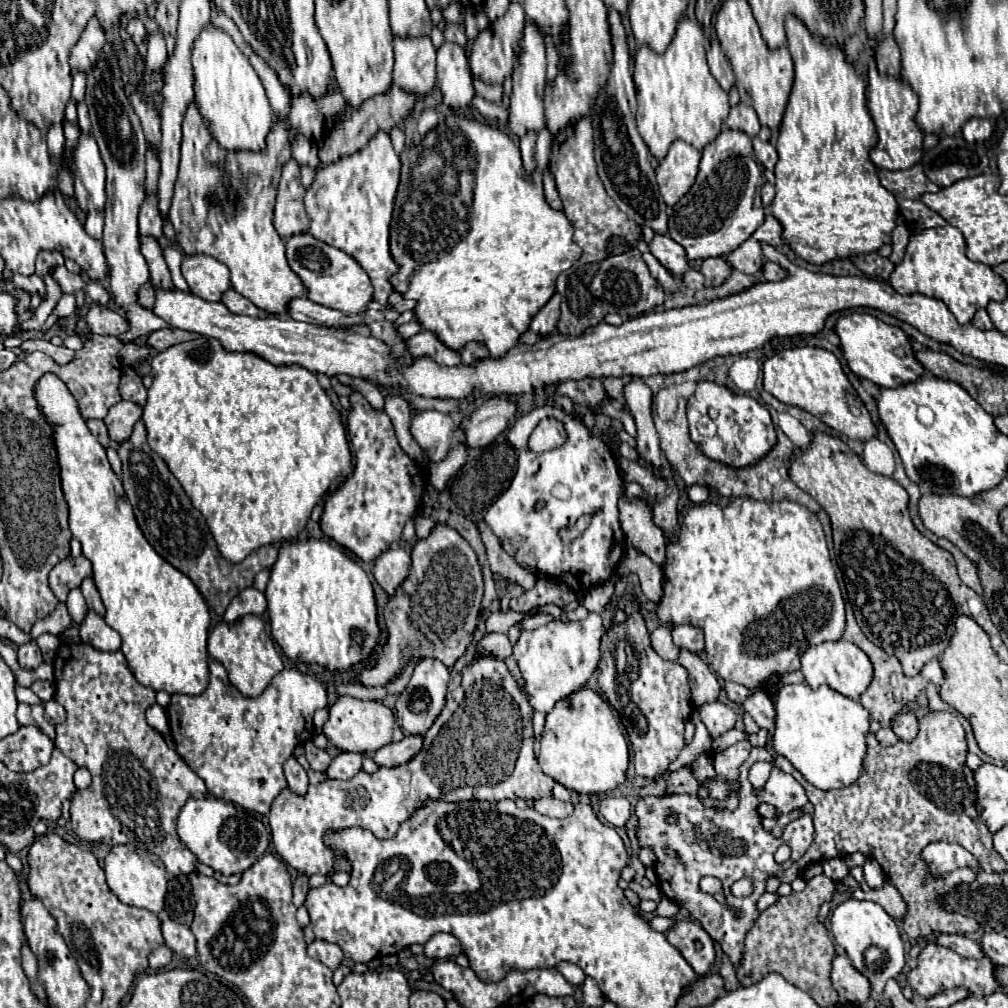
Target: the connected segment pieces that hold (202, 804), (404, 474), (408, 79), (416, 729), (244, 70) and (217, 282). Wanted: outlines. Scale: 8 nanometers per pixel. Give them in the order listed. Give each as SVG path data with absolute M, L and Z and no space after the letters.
M206 796L204 800L190 798L182 806L176 822L176 830L180 840L188 846L188 850L198 858L198 862L222 872L226 876L248 870L268 848L270 836L258 816L236 808L230 802Z
M354 392L350 396L350 402L352 402L352 410L348 414L348 436L350 436L356 464L354 464L352 476L348 476L348 480L325 500L322 518L320 518L320 528L326 536L336 540L340 546L354 552L360 560L372 562L386 548L400 542L406 520L420 506L420 496L422 496L422 488L426 484L426 476L422 474L422 470L418 466L414 466L410 462L410 458L398 446L392 422L386 416L386 412L372 410L360 392Z
M394 36L394 84L404 92L426 94L436 86L436 48L428 36Z
M432 658L420 660L412 672L412 678L406 686L406 690L398 696L396 700L396 722L402 728L404 734L414 734L414 736L424 736L426 730L434 724L434 720L440 716L444 704L446 704L446 694L448 694L448 682L450 674L448 668Z
M208 24L194 42L192 64L196 78L196 104L204 124L210 128L210 134L218 140L218 144L226 150L264 150L266 136L274 128L274 112L262 80L234 40L226 32Z
M186 254L182 258L182 276L188 282L190 292L206 302L218 302L230 288L228 268L206 254Z

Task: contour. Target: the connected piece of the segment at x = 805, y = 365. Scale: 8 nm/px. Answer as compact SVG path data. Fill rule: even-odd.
M816 346L780 350L772 358L764 360L762 376L764 390L768 390L774 398L814 414L832 430L854 440L868 440L876 434L866 406L860 404L846 374L842 372L838 358L832 352Z

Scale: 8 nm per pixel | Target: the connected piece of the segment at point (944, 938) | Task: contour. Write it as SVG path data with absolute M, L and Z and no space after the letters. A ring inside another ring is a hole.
M940 934L940 936L934 938L934 942L940 944L940 946L950 948L950 950L962 954L962 956L968 956L968 958L982 956L982 950L978 948L978 944L974 940L970 940L968 936L964 936L964 934Z

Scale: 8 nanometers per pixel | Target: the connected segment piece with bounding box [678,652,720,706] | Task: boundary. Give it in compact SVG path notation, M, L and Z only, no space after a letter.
M680 652L678 662L688 672L693 705L702 706L706 702L714 702L720 694L720 684L708 664L694 652Z

